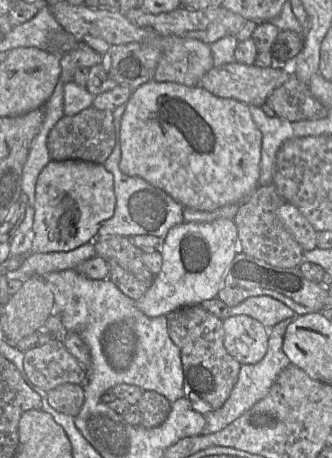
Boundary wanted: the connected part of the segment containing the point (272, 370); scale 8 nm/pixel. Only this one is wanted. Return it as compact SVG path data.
M296 317L283 320L269 330L268 348L265 356L256 364L241 365L237 382L223 406L204 416L206 423L201 435L216 433L224 429L269 393L278 374L291 364L289 358L283 351L283 340L288 325Z

